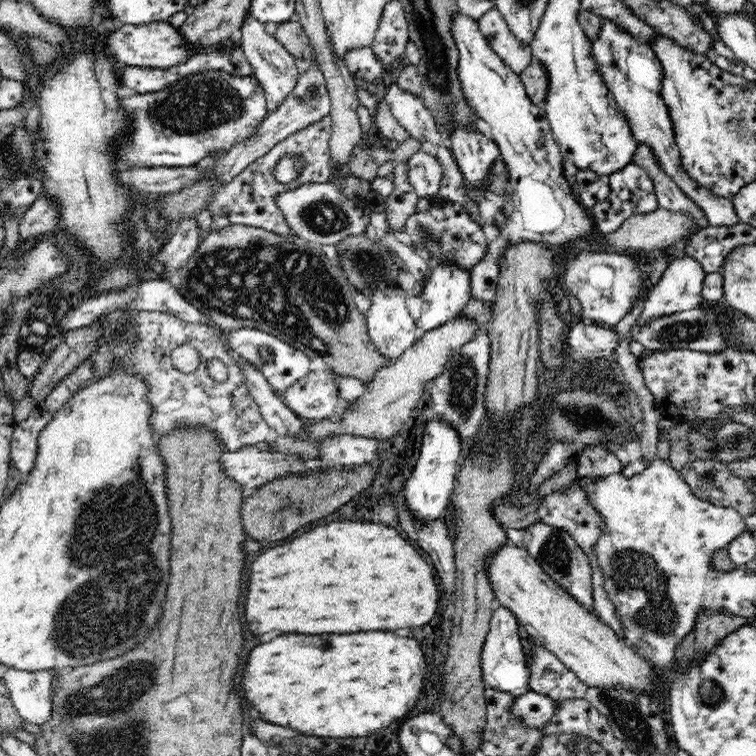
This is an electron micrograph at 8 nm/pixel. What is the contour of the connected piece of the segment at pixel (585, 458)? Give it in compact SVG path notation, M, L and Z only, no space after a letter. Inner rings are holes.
M594 445L586 447L574 459L577 463L577 476L610 476L617 472L622 472L623 466L614 453L610 453L604 445Z

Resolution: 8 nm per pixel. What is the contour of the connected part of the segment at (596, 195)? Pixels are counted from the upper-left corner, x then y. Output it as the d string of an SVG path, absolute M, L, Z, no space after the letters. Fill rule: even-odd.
M579 169L576 182L579 203L587 210L606 199L610 192L609 176L590 169Z

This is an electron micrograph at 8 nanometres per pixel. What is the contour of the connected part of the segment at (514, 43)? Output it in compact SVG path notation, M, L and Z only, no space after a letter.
M496 7L490 8L476 22L492 50L505 61L505 64L518 74L524 72L533 54L528 45L514 38L502 13Z

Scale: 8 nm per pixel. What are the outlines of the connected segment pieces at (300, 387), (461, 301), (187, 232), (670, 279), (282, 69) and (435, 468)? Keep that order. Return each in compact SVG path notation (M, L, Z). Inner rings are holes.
M331 370L310 371L284 392L282 399L287 407L306 422L328 418L338 402L340 384Z
M439 262L431 267L431 274L425 281L422 290L421 315L416 324L422 330L434 330L442 324L459 317L459 313L466 308L472 299L472 281L470 271L458 266L456 262Z
M181 219L173 227L173 235L165 243L162 252L152 254L150 261L162 263L166 270L163 278L175 281L177 270L186 266L202 242L202 232L196 228L196 220Z
M694 257L678 258L672 261L662 272L654 289L648 294L642 312L638 316L637 326L646 326L652 320L658 320L662 316L670 316L670 314L699 307L703 302L702 288L704 288L705 278L706 273L702 265Z
M251 14L246 16L239 32L240 44L244 56L251 64L253 76L262 85L267 100L268 112L275 111L280 103L293 91L299 73L296 69L296 58L292 56L277 40L275 35L270 35L264 29L264 24L259 23Z
M437 419L430 421L426 426L420 458L403 490L404 499L406 499L405 508L417 522L432 522L436 518L444 517L444 510L448 506L450 492L453 491L457 476L457 466L461 458L460 450L463 447L464 444L458 433L449 424Z

